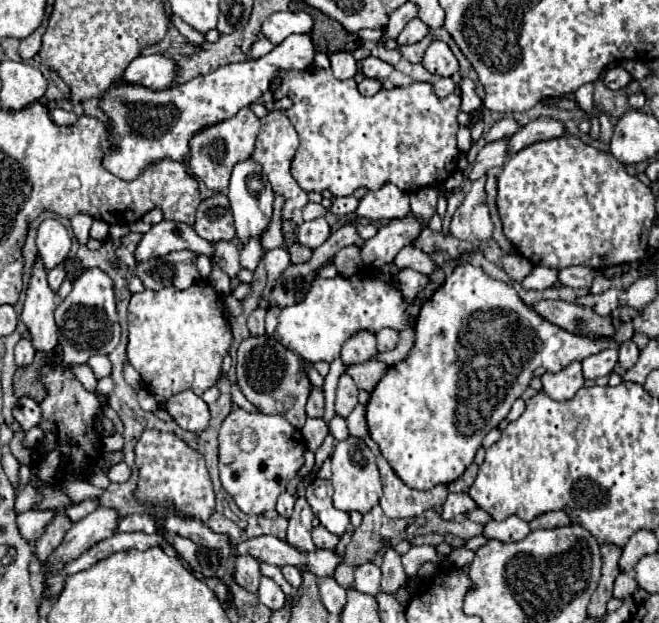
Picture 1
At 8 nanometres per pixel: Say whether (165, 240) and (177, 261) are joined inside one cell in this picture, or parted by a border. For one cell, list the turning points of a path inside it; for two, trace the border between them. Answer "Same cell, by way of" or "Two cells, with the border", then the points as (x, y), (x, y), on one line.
Two cells, with the border (137, 262), (151, 260), (152, 258), (157, 258), (158, 256), (165, 256), (170, 252), (180, 250), (189, 250), (190, 252), (193, 252), (197, 255)

